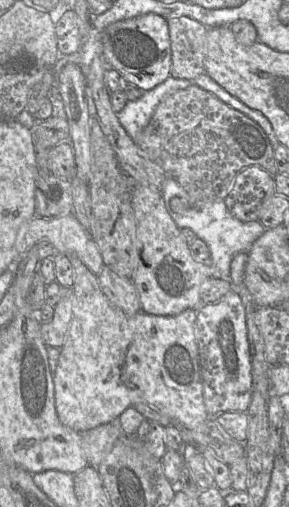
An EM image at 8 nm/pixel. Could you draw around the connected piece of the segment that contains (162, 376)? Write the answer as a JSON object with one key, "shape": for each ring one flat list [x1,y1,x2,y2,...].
{"shape":[[76,255,67,256,74,268,72,320,53,375,55,407,60,422,77,433,85,432,117,420,130,406,146,402,189,430,198,427,210,416,204,403,200,374,197,311,186,309,174,316,153,315,144,311,127,315,108,300,97,276]]}

